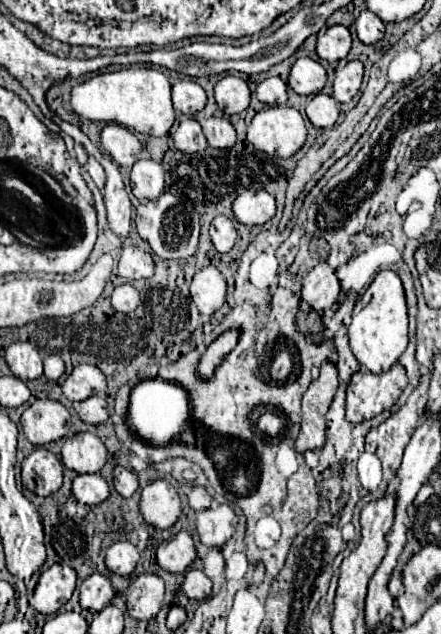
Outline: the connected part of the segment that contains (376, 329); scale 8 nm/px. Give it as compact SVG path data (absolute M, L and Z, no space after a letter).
M381 270L363 298L355 304L353 322L349 326L349 344L361 366L373 374L387 372L407 348L407 306L403 284L391 270Z

